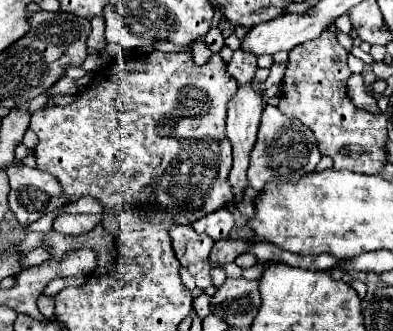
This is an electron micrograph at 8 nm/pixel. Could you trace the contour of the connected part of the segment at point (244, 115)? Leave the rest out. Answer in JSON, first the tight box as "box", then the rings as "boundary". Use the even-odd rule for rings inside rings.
{"box":[226,68,270,204],"boundary":[[[257,68],[254,82],[252,84],[246,84],[246,86],[240,86],[238,88],[238,94],[234,94],[232,102],[230,102],[230,110],[228,110],[228,122],[226,122],[226,134],[232,142],[232,150],[234,150],[234,164],[232,164],[232,170],[230,170],[230,186],[232,186],[232,192],[234,192],[234,198],[232,198],[232,204],[238,204],[244,196],[244,190],[248,186],[248,178],[246,178],[246,170],[248,170],[248,162],[250,162],[250,152],[252,152],[252,146],[256,142],[256,134],[258,134],[258,126],[260,126],[260,114],[262,114],[262,94],[252,90],[254,84],[258,82],[264,82],[269,76],[270,70],[265,68]]]}

